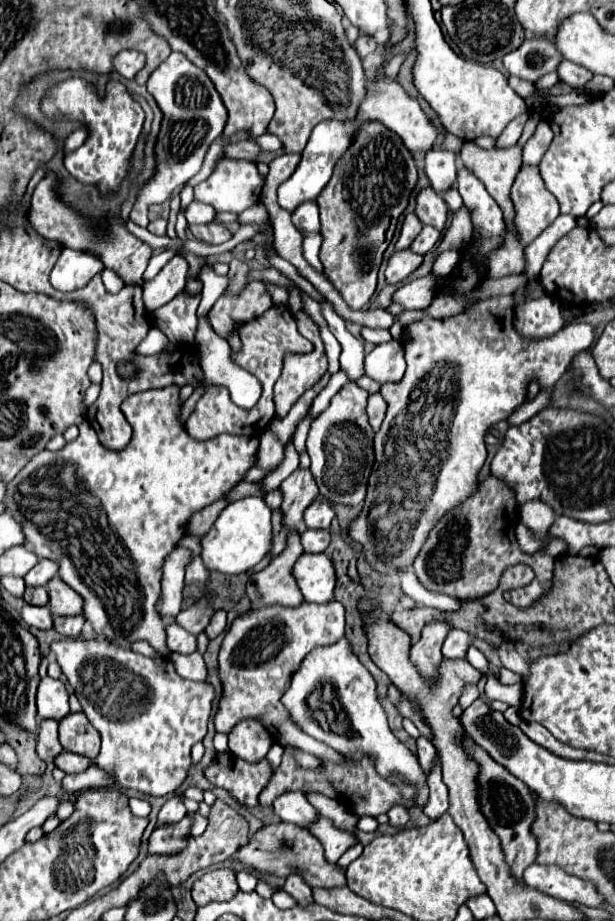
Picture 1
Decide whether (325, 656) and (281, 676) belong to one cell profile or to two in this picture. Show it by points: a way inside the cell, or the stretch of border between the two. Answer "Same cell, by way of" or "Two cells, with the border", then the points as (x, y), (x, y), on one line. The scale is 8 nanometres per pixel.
Two cells, with the border (291, 715), (283, 704), (282, 697), (289, 689), (295, 672), (301, 667), (307, 654), (310, 654), (315, 648), (332, 644), (344, 637)

